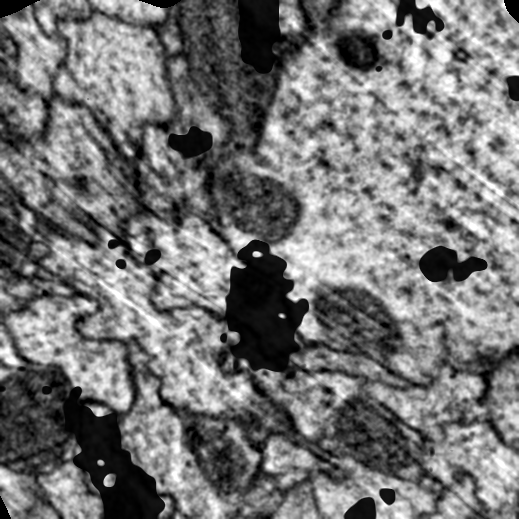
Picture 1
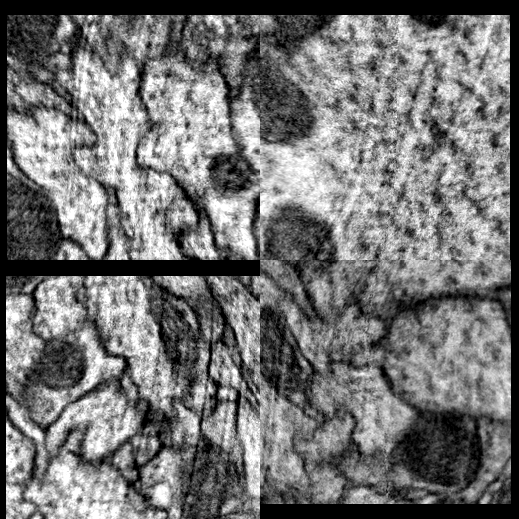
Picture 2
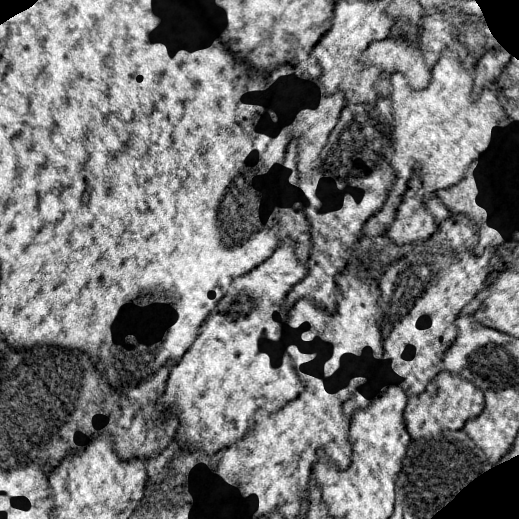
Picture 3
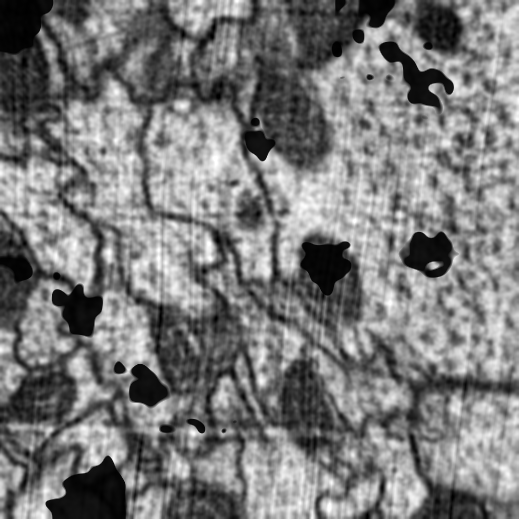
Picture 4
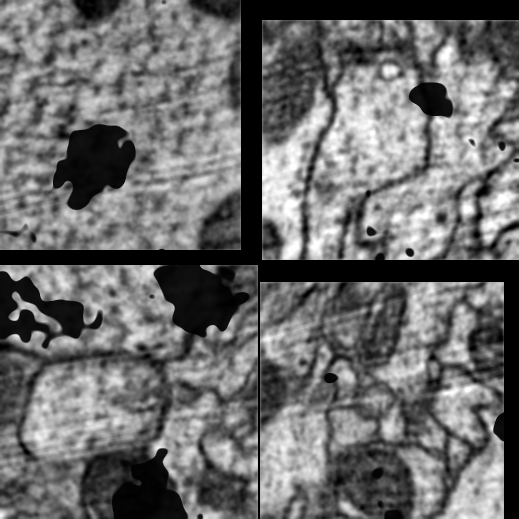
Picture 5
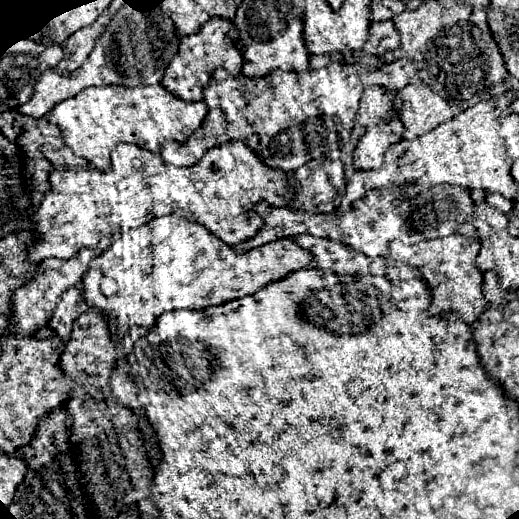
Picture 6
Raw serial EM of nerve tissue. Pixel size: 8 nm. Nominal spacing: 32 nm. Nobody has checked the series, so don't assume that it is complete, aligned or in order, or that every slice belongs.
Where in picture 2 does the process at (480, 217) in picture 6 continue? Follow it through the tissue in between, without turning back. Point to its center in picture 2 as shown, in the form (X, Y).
(382, 418)

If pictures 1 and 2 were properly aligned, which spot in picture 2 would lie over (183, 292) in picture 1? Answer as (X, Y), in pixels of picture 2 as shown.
(163, 153)

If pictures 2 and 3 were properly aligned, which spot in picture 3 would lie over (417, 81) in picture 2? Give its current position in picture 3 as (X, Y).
(57, 239)

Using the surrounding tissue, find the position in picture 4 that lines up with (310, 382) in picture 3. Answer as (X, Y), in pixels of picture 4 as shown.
(152, 221)

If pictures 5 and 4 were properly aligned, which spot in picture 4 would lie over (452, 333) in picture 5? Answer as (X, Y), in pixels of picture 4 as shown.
(93, 371)

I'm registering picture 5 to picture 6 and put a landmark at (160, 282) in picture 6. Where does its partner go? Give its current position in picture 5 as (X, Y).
(364, 118)

